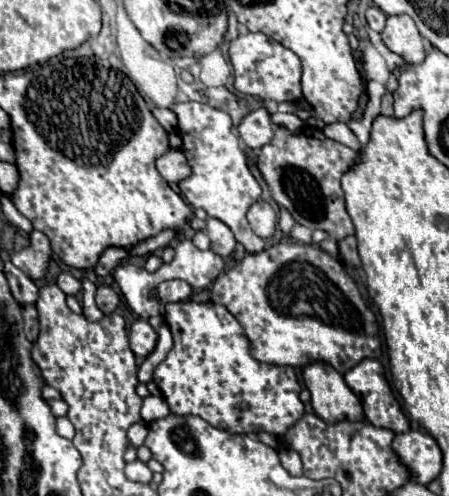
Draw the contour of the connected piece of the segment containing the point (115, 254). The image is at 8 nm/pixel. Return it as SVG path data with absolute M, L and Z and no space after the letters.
M107 248L101 254L101 258L99 258L97 266L95 266L95 274L105 276L105 274L113 272L113 268L117 268L127 256L129 256L129 250L125 250L125 248Z

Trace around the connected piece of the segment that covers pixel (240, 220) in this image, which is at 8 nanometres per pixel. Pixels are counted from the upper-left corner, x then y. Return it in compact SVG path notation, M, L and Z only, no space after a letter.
M175 102L169 106L177 114L179 134L183 140L181 150L191 166L191 174L179 182L181 196L193 206L203 208L209 216L225 222L247 252L261 252L265 242L249 228L245 218L247 208L259 200L261 186L247 168L247 158L239 148L237 136L231 132L231 118L227 112L211 108L201 102Z

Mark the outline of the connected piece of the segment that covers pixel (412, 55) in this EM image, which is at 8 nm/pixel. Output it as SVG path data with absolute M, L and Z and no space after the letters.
M389 16L381 36L387 48L401 54L409 64L417 64L425 58L423 38L409 16Z

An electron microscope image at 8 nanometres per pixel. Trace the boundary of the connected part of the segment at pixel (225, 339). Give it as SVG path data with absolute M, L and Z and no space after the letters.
M193 300L167 302L165 320L173 334L173 348L155 368L153 382L167 400L171 414L193 414L233 434L265 430L275 436L283 436L303 416L295 370L251 358L241 324L225 306Z

